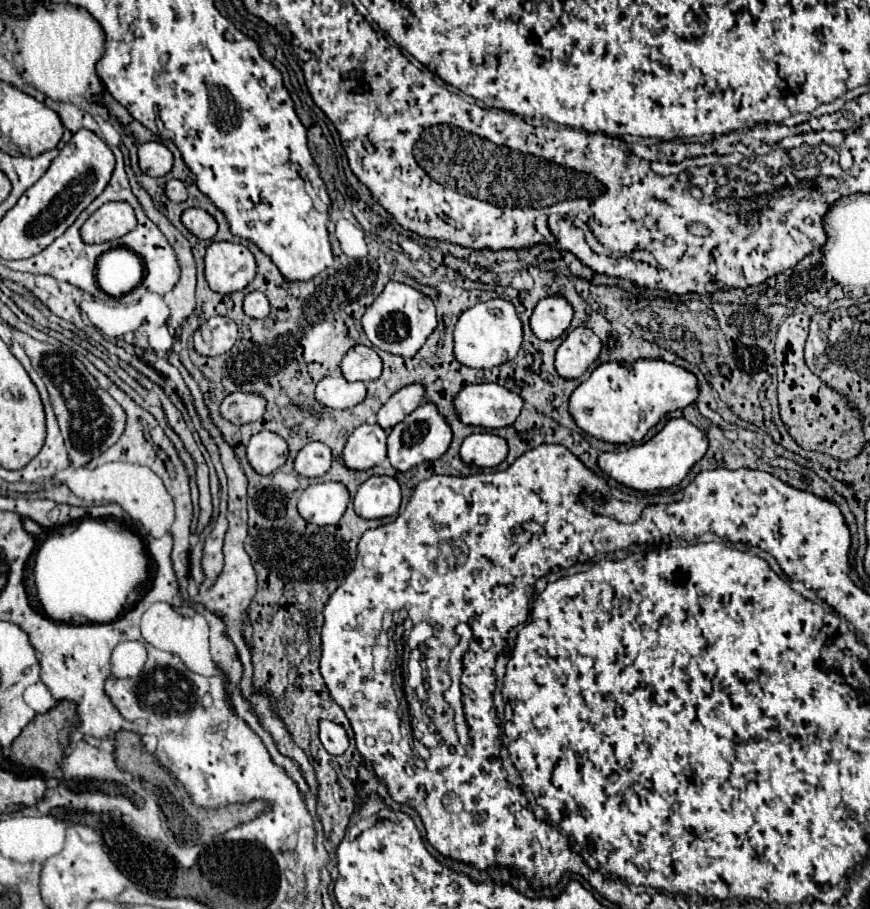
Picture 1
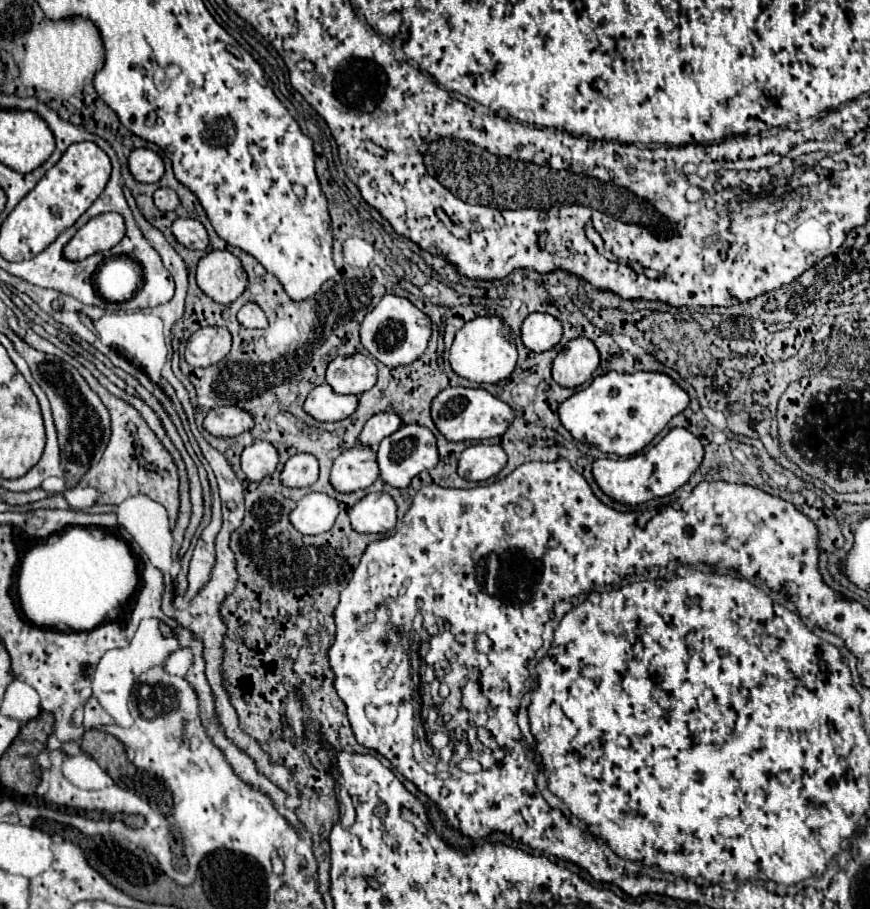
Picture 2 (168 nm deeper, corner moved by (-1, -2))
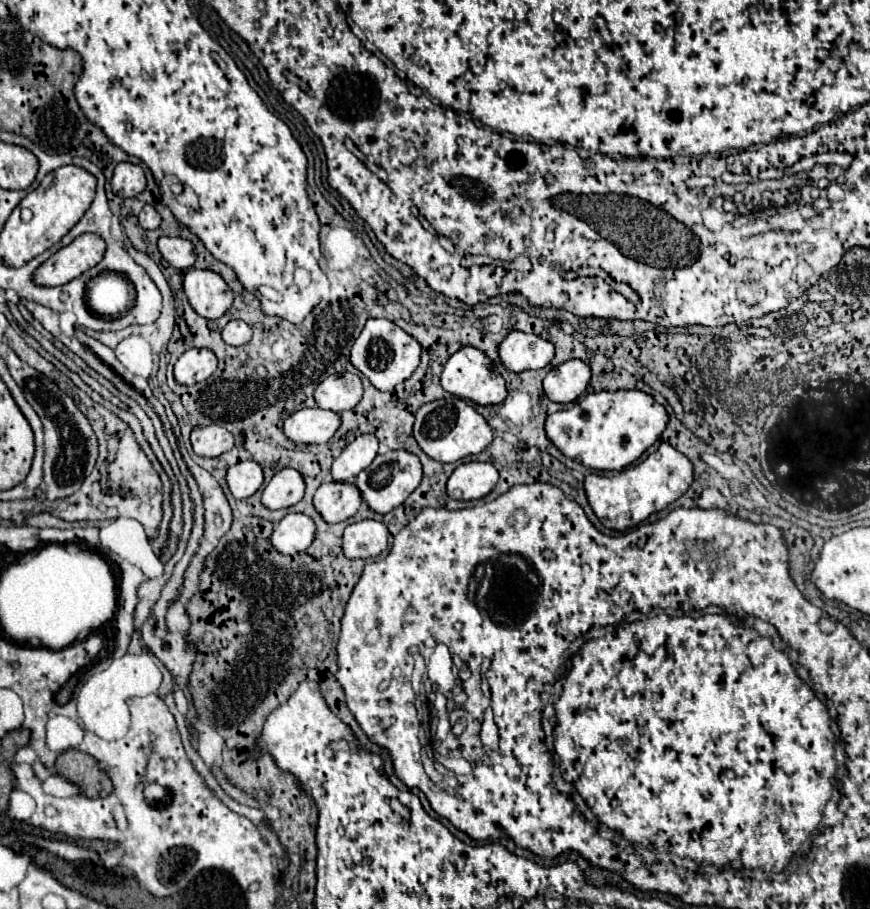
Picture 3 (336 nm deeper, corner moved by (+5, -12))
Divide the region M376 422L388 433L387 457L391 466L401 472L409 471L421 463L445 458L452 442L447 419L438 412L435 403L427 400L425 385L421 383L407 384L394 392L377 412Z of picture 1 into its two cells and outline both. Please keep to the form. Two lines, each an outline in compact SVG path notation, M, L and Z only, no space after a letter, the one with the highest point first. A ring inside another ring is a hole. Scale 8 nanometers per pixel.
M421 383L407 384L394 392L391 398L381 406L376 415L376 422L387 433L390 433L395 424L401 423L426 400L425 385Z
M426 400L401 423L391 428L387 437L387 457L393 469L405 472L421 463L445 458L451 442L452 431L447 419L438 412L435 403Z

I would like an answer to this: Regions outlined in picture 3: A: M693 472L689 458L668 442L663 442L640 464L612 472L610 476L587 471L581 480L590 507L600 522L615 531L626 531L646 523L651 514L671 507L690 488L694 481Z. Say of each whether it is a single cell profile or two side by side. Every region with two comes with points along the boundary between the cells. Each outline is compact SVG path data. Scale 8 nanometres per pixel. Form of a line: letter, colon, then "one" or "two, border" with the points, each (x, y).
A: one

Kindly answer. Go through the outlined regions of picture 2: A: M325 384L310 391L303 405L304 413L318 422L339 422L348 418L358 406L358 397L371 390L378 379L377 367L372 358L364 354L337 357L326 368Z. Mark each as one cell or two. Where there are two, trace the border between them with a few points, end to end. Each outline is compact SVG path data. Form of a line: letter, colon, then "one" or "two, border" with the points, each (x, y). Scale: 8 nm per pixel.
A: two, border (325, 383), (337, 393), (352, 393), (357, 397)

